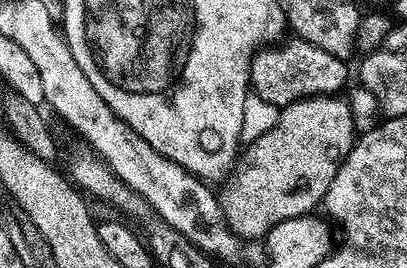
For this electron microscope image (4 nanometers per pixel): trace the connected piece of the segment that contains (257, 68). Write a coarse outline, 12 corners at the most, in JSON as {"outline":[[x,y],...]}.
{"outline":[[299,39],[261,48],[250,85],[283,107],[339,94],[349,62]]}

